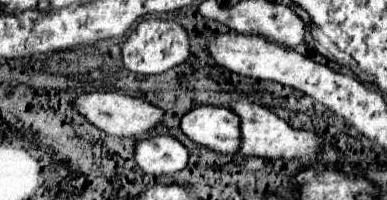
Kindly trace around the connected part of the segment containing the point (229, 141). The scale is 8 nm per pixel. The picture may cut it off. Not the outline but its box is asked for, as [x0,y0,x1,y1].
[180,105,240,151]

